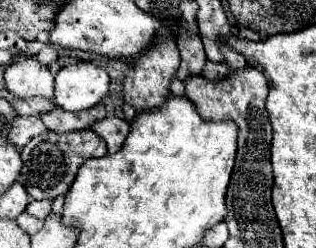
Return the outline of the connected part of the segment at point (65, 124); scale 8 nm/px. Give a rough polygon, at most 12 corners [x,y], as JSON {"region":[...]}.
{"region":[[104,105],[68,113],[56,107],[42,113],[48,131],[90,129],[106,117]]}

